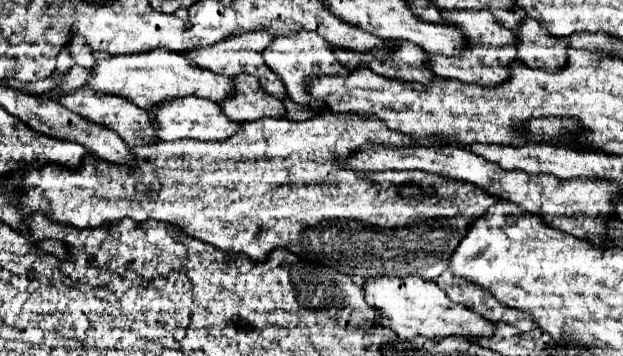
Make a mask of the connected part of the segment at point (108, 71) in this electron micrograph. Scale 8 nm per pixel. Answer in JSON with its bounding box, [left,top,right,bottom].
[89,49,235,111]

